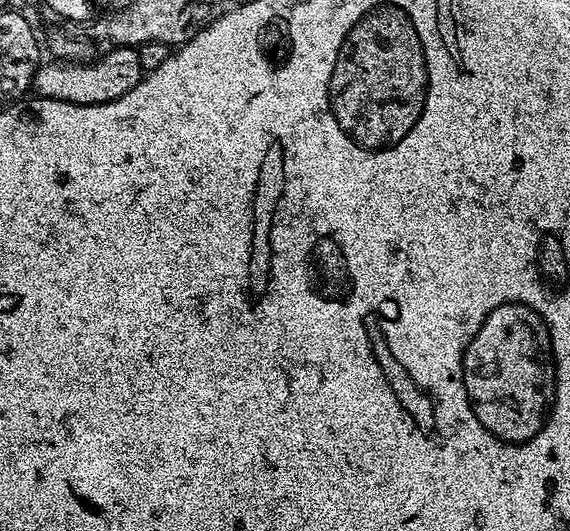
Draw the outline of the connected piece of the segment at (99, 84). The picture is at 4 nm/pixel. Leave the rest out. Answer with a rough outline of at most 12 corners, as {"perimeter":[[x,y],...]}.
{"perimeter":[[135,47],[76,64],[45,59],[35,95],[71,104],[122,98],[146,73]]}

